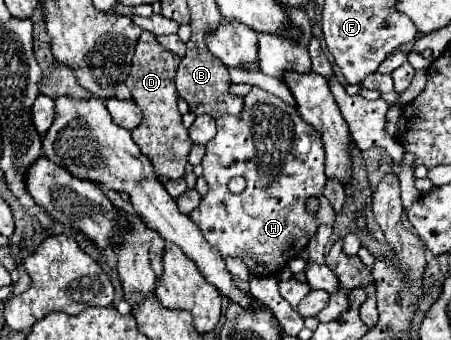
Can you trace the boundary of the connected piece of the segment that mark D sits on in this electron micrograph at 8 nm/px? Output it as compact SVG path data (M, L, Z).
M144 31L136 43L136 51L132 57L132 69L128 79L124 81L132 93L132 101L142 109L144 119L138 129L132 129L132 139L140 147L140 151L152 161L154 173L158 177L168 179L180 179L184 175L184 165L188 161L190 153L190 137L188 131L182 127L182 115L176 109L176 69L178 69L180 57L162 49L158 45L156 37L150 31Z

